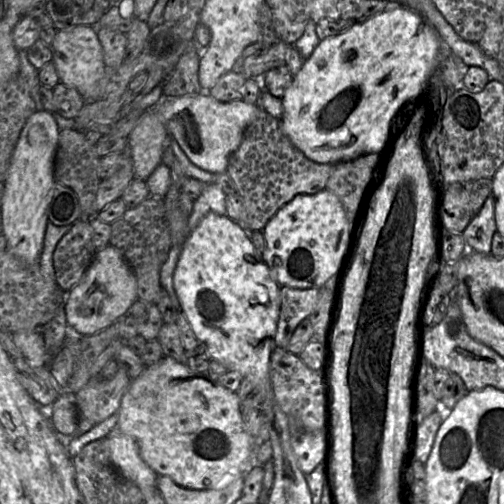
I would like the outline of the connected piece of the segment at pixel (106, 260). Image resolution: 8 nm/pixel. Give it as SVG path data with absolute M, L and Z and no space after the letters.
M109 244L96 251L81 280L66 294L64 308L70 330L82 336L94 335L129 314L137 300L137 279L122 253Z

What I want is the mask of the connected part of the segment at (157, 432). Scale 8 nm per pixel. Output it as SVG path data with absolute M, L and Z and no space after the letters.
M164 357L157 364L146 366L139 377L132 379L117 412L117 428L136 441L143 461L157 475L168 476L185 488L206 490L225 487L250 470L250 461L257 448L244 428L236 392L221 386L218 377L195 372L181 362Z

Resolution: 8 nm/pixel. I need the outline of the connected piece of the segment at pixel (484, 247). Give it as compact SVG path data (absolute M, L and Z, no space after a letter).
M491 194L462 235L469 252L490 255L492 238L496 232L495 197Z

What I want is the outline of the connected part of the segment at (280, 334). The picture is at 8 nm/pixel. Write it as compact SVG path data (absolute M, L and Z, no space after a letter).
M280 286L279 317L274 336L274 346L285 349L298 324L315 309L321 288L297 289Z

